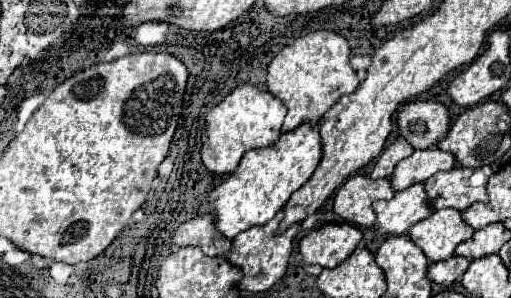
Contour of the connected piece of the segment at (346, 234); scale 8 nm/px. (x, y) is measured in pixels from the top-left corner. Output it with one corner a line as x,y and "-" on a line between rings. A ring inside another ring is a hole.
342,222
342,224
326,224
318,230
308,232
302,240
300,240
300,254
304,258
306,264
318,264
322,268
336,268
340,262
344,262
362,242
362,230
354,224

